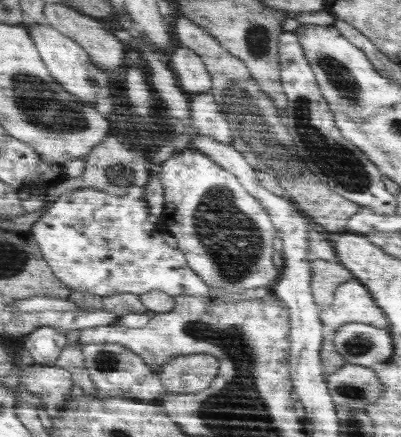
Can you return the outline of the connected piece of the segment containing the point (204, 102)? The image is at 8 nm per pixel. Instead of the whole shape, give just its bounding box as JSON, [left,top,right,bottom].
[172,91,236,149]

